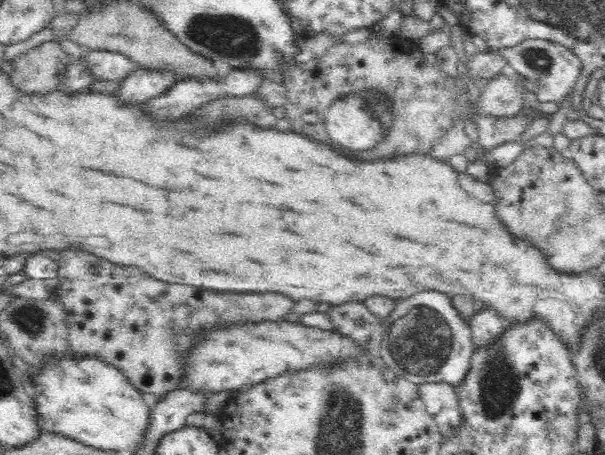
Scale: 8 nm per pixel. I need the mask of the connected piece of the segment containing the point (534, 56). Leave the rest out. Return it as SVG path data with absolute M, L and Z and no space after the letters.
M527 39L515 47L500 51L509 58L510 70L522 73L528 80L538 82L540 87L537 97L541 102L558 102L565 93L571 93L581 71L577 54L558 42L545 39Z

